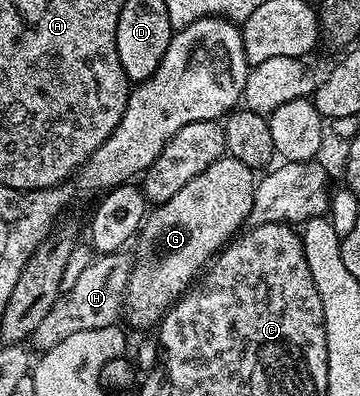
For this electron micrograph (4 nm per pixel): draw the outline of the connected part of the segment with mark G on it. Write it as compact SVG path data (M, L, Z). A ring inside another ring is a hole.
M223 155L203 174L195 174L179 194L174 194L170 200L156 205L146 215L141 231L135 237L137 253L132 253L133 270L129 275L125 291L124 319L129 319L128 327L149 328L160 325L161 317L190 291L193 279L196 281L202 275L203 269L216 257L217 253L231 240L248 221L249 211L253 205L253 190L255 187L255 172L239 162L239 158Z

